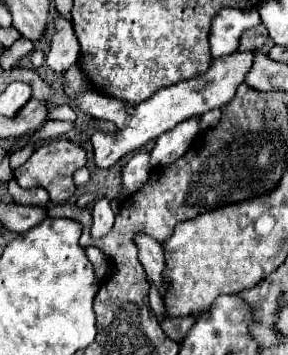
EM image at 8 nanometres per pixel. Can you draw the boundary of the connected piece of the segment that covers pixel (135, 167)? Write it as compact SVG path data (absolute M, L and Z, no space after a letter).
M149 151L145 153L135 153L131 157L131 161L123 167L123 185L135 193L137 189L143 187L143 183L147 181L151 173L151 157L149 157Z

